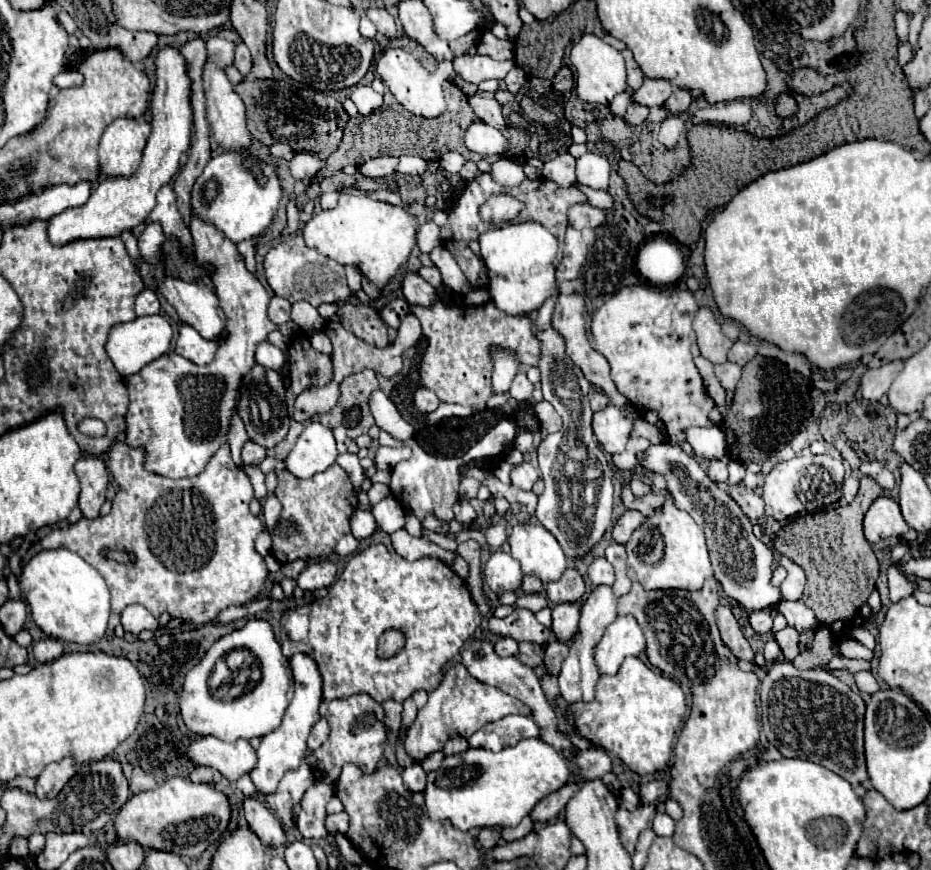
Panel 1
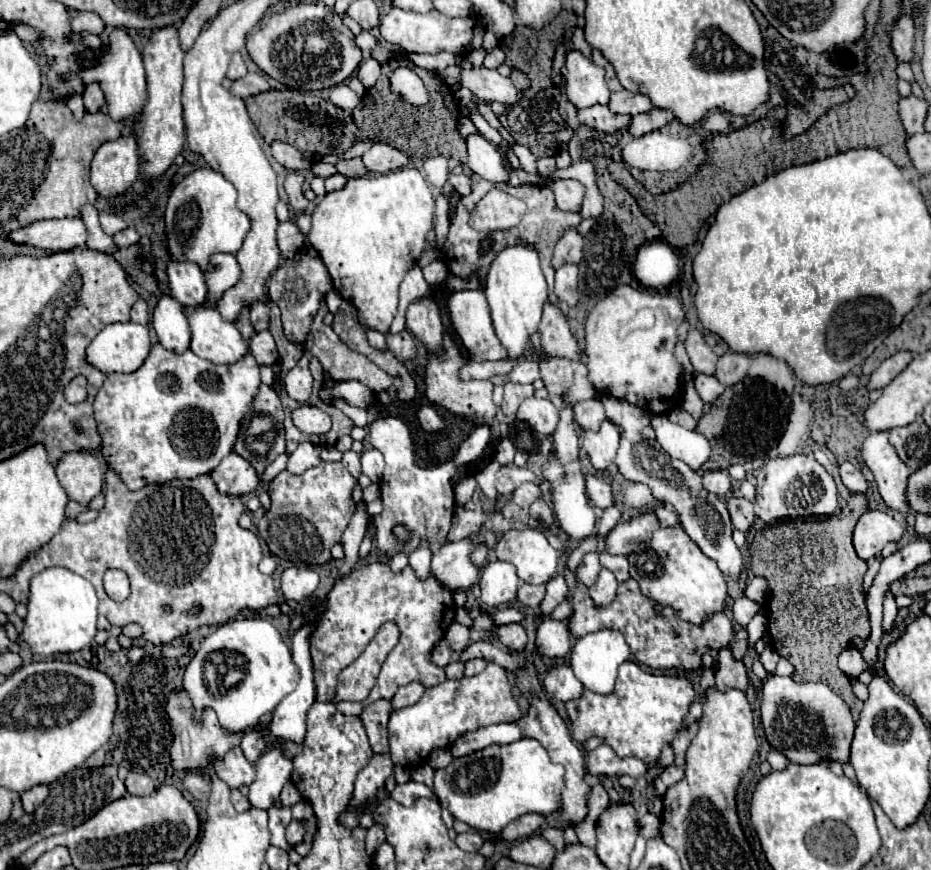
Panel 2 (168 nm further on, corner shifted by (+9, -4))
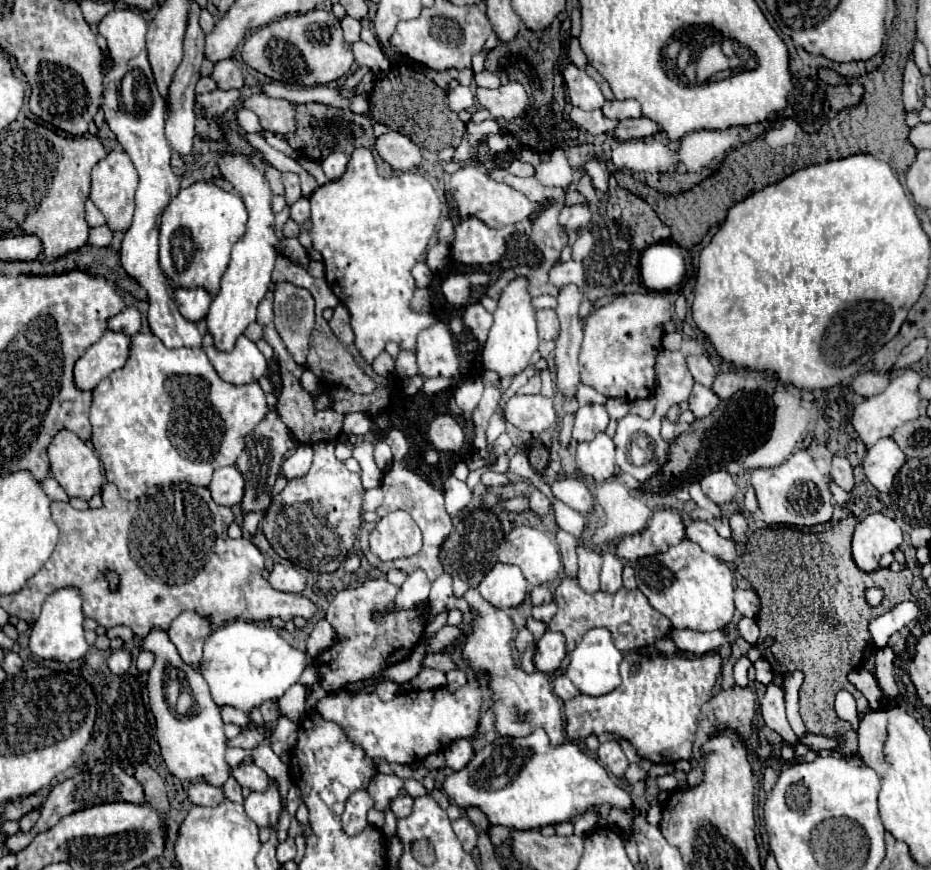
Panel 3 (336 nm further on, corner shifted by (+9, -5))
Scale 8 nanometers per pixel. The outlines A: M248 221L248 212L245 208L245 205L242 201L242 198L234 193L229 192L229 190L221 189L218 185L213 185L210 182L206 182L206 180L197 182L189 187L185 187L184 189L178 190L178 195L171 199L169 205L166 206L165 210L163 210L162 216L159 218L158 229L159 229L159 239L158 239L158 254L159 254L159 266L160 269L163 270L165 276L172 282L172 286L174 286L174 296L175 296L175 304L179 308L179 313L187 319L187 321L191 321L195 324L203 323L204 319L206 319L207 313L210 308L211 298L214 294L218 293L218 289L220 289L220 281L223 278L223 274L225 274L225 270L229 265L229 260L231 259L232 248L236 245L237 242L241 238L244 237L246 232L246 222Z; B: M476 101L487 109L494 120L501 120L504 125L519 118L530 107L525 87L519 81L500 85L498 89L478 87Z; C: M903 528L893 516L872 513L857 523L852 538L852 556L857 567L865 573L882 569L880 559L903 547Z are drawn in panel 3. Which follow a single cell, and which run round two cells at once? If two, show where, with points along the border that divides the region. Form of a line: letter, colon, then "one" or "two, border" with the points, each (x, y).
A: two, border (175, 289), (177, 287), (202, 287), (211, 296)
B: one
C: one

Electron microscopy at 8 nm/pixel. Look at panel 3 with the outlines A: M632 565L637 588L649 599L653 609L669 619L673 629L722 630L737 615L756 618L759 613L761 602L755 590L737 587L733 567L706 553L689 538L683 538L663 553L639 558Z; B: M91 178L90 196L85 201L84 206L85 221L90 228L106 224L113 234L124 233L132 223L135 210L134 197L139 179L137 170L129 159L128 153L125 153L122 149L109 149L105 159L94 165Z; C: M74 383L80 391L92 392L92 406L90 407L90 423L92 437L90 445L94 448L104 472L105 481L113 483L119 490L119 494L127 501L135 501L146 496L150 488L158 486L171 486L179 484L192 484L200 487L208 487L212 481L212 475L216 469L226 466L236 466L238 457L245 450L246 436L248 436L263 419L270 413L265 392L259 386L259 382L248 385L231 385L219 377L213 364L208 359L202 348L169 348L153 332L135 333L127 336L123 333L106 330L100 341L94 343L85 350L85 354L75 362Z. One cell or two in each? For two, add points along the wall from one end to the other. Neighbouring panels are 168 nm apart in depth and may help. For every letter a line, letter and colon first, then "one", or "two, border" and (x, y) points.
A: two, border (736, 586), (733, 590), (733, 602), (737, 614)
B: two, border (89, 197), (94, 206), (103, 215), (106, 223)
C: two, border (131, 336), (124, 364), (105, 376), (94, 387), (93, 391)

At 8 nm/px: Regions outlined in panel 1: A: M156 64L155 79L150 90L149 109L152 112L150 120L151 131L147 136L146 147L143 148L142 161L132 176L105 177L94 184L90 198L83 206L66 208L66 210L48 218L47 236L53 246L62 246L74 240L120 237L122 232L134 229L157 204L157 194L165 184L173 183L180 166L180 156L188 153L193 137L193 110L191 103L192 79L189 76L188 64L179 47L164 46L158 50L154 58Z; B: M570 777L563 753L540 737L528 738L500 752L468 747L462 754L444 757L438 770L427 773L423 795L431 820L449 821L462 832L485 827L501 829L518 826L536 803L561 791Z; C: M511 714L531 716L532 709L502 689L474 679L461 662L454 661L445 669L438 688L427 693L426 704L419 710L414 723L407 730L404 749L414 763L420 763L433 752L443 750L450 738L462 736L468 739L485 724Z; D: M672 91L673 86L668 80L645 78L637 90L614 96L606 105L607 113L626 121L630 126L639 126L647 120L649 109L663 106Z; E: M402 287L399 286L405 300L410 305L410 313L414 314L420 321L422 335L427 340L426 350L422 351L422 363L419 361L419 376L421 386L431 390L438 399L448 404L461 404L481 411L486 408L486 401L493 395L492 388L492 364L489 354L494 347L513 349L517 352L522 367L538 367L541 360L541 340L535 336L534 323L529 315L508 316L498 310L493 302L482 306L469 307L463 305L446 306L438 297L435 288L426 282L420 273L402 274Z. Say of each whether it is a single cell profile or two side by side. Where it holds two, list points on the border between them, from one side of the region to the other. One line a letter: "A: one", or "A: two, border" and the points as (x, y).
A: one
B: one
C: one
D: two, border (631, 91), (630, 98), (633, 101), (649, 108)
E: two, border (438, 298), (428, 307), (410, 306)

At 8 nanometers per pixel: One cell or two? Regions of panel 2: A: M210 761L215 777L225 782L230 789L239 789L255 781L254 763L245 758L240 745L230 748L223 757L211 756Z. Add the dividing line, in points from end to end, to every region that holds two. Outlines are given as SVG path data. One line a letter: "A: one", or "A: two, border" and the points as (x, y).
A: one

